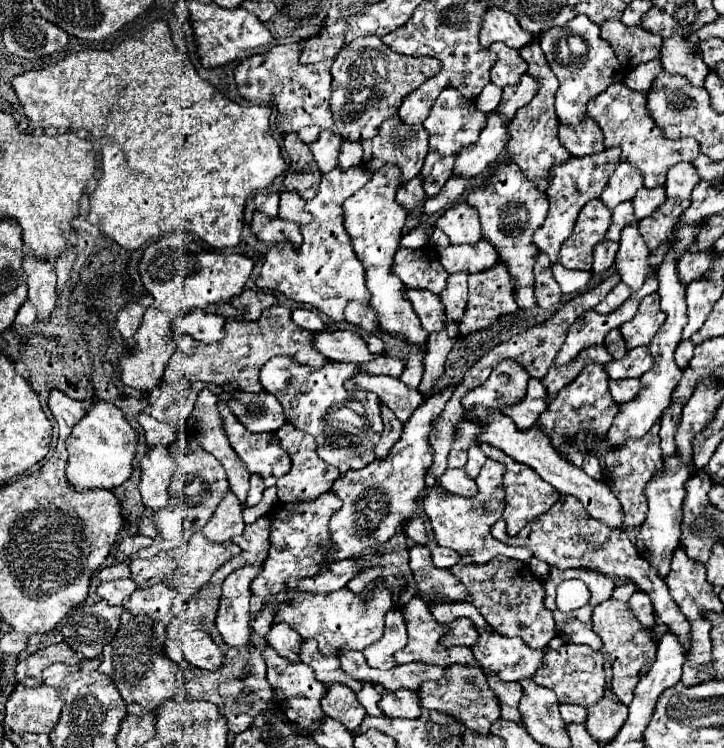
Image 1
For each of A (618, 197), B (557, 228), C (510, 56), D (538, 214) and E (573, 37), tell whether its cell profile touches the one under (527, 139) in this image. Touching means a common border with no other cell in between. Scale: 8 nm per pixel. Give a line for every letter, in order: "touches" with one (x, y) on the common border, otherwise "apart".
A: apart
B: touches (552, 169)
C: touches (524, 60)
D: touches (527, 176)
E: touches (555, 77)

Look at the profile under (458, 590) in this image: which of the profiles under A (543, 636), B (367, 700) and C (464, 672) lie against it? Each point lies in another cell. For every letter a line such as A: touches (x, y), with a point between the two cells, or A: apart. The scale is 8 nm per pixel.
A: touches (461, 583)
B: apart
C: apart

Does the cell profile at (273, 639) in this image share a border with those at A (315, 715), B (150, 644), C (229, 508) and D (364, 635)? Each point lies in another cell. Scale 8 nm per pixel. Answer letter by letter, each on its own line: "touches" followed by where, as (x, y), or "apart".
A: touches (281, 656)
B: apart
C: apart
D: touches (290, 627)

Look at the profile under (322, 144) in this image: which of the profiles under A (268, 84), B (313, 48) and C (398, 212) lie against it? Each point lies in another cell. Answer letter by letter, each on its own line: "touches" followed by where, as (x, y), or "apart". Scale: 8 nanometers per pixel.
A: touches (318, 135)
B: apart
C: apart

